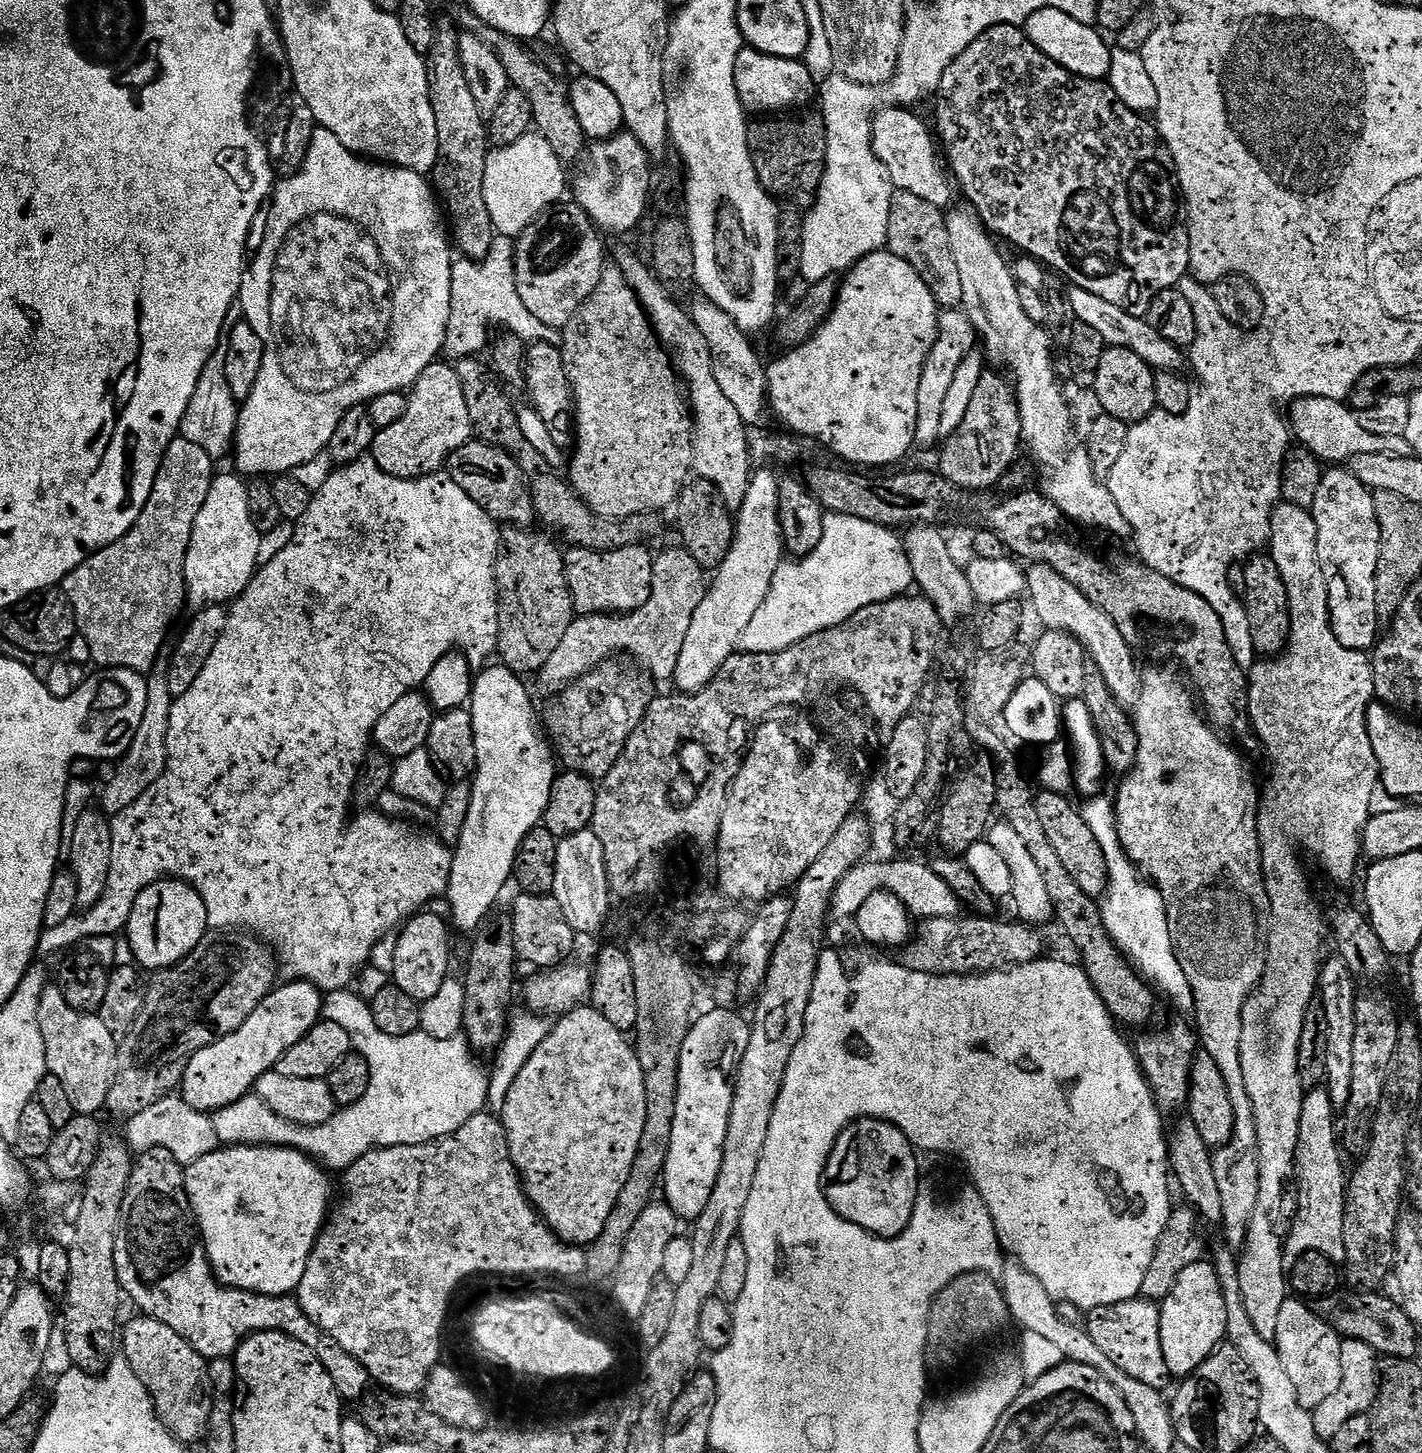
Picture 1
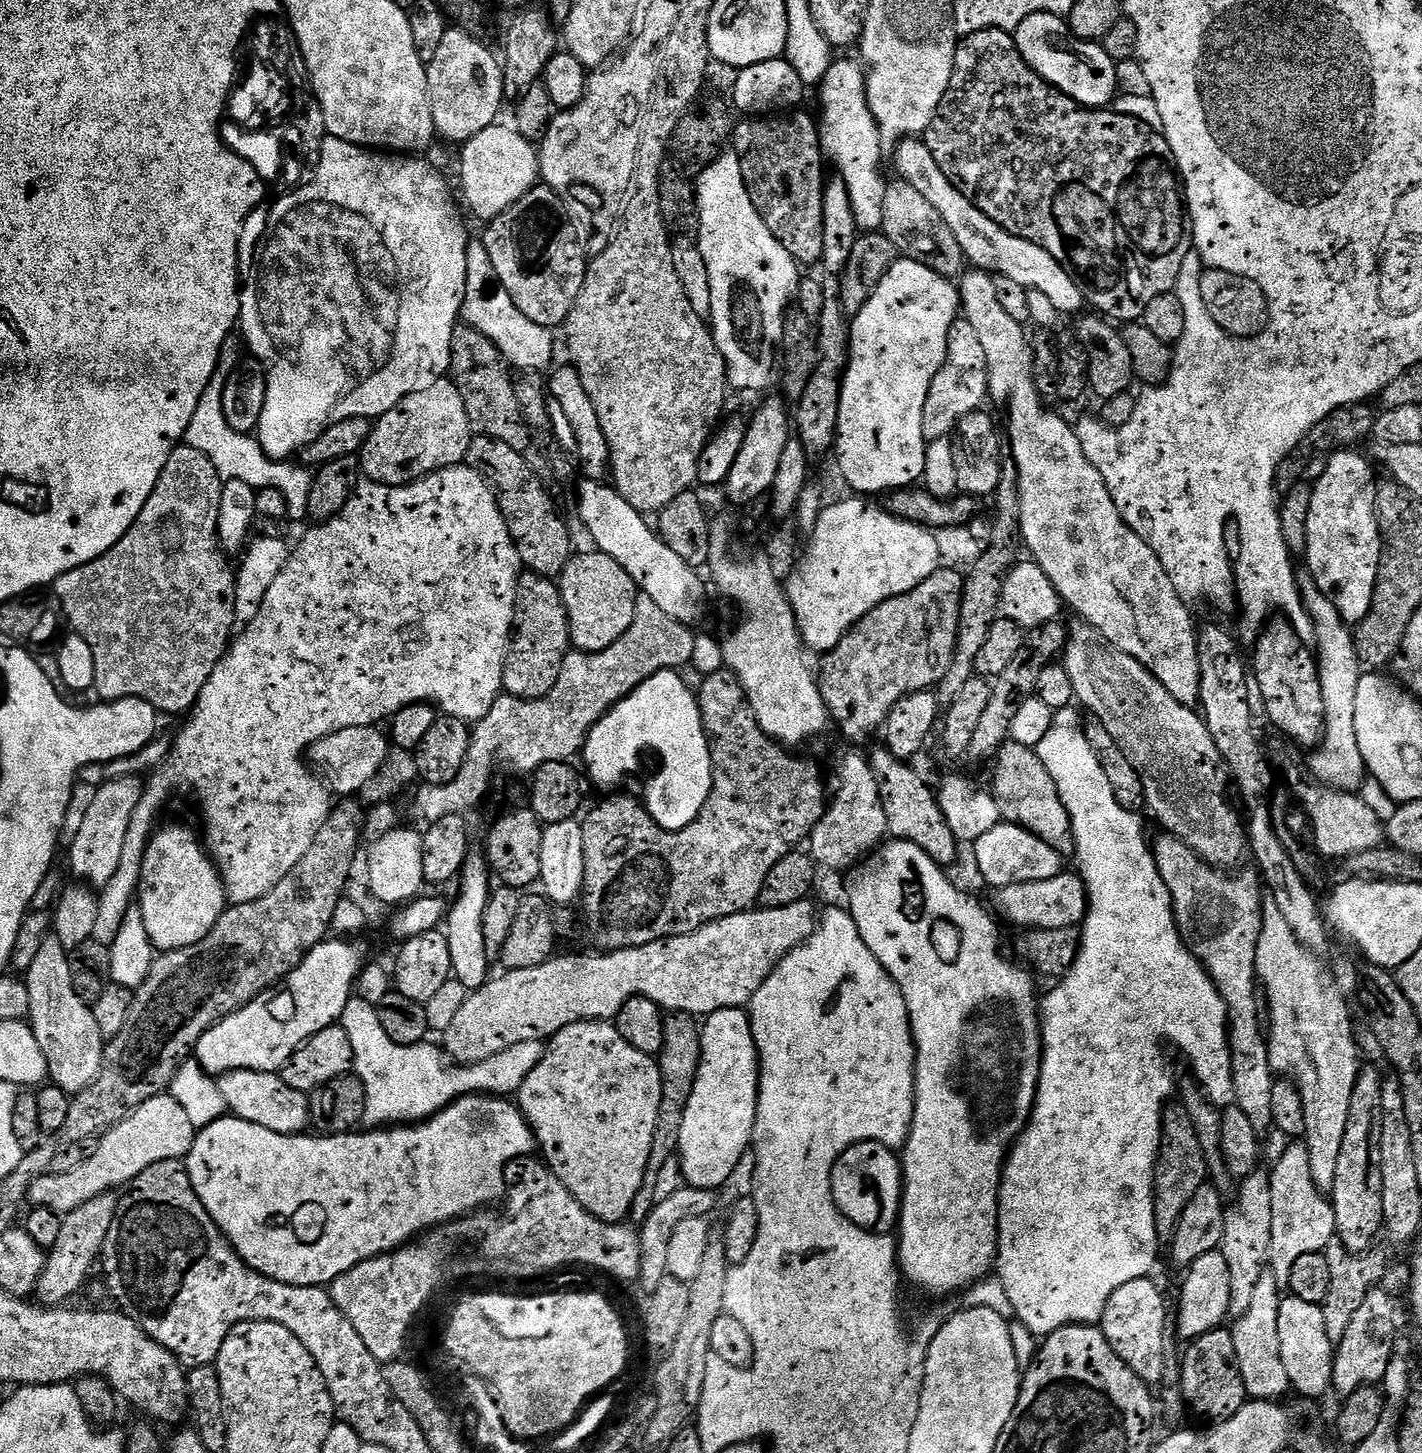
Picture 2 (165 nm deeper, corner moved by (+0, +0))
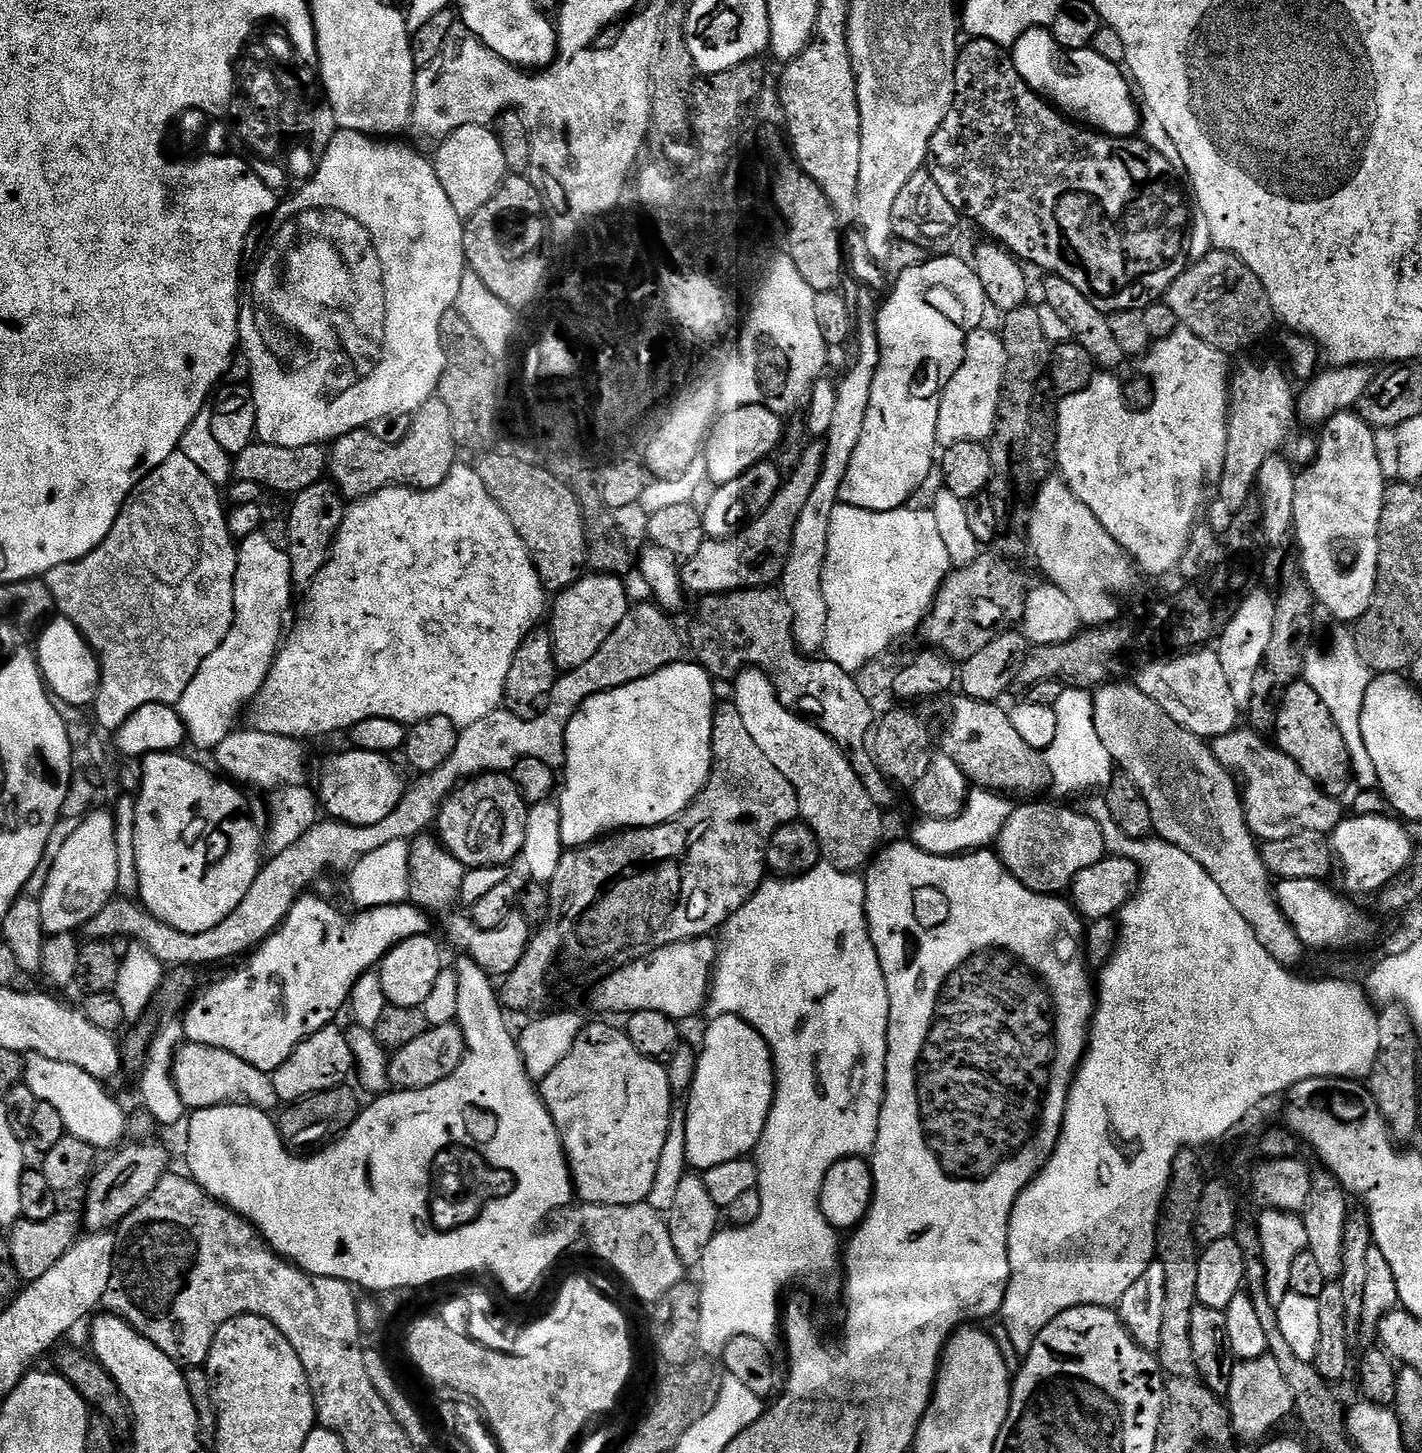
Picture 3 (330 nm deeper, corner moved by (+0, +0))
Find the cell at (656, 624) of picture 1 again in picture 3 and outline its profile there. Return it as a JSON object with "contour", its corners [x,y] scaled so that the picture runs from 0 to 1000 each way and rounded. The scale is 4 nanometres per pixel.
{"contour":[[[459,414],[450,416],[448,418],[447,416],[442,418],[440,425],[435,428],[432,436],[426,439],[423,447],[421,447],[421,450],[412,456],[412,458],[396,463],[392,467],[385,488],[378,494],[368,496],[359,489],[350,489],[324,502],[319,518],[313,526],[305,531],[295,533],[293,538],[289,538],[277,560],[269,563],[269,566],[264,568],[246,568],[239,564],[228,563],[220,567],[215,574],[212,574],[212,577],[210,577],[210,579],[207,579],[207,582],[204,582],[204,585],[193,587],[191,593],[189,595],[188,593],[184,597],[181,604],[179,604],[179,610],[173,613],[173,618],[170,618],[166,626],[159,629],[159,632],[156,632],[156,635],[148,640],[142,640],[142,643],[128,643],[128,640],[122,640],[122,637],[111,635],[111,632],[102,628],[95,619],[80,618],[63,635],[59,637],[58,643],[72,648],[82,646],[79,644],[91,644],[91,648],[101,650],[113,663],[122,666],[155,663],[157,661],[177,656],[197,638],[209,618],[214,616],[225,603],[231,599],[244,601],[256,589],[263,588],[269,582],[278,578],[287,579],[297,575],[305,568],[313,549],[316,546],[315,534],[331,535],[340,534],[341,531],[354,531],[359,529],[363,524],[371,520],[383,524],[389,530],[396,529],[397,506],[401,500],[401,494],[404,494],[412,480],[449,469],[479,454],[478,438],[475,431],[466,423],[469,424]]]}

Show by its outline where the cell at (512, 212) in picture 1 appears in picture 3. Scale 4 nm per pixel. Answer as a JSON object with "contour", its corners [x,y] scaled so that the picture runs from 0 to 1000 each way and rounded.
{"contour":[[[331,85],[319,89],[319,92],[314,94],[306,103],[306,105],[305,112],[308,125],[311,125],[311,131],[314,131],[314,136],[316,136],[316,142],[319,142],[319,145],[322,145],[324,150],[333,149],[334,146],[339,145],[339,142],[342,142],[342,139],[345,139],[345,136],[347,136],[347,134],[354,126],[355,121],[359,118],[352,96],[349,94],[349,92],[345,87],[339,85]]]}

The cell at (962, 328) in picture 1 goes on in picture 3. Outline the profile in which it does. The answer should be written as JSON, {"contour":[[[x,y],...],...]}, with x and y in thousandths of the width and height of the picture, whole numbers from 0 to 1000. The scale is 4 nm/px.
{"contour":[[[690,224],[681,231],[677,252],[674,252],[671,260],[668,260],[668,263],[665,263],[664,270],[661,272],[658,301],[662,306],[666,307],[674,304],[691,306],[697,304],[707,252],[707,238],[705,237],[703,228],[697,228],[695,224]]]}

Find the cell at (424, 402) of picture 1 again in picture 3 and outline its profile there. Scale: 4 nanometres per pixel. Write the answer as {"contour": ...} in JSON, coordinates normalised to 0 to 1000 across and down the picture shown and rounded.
{"contour":[[[308,274],[300,276],[291,284],[289,289],[290,292],[288,293],[287,298],[279,306],[272,306],[271,304],[267,303],[264,300],[261,300],[261,297],[254,296],[245,297],[233,306],[230,324],[232,326],[233,332],[239,337],[240,341],[250,345],[255,344],[257,341],[262,341],[266,337],[276,334],[297,337],[308,334],[315,328],[316,323],[321,321],[322,319],[322,317],[321,317],[322,306],[319,301],[319,293],[316,288],[316,282],[314,282],[314,277],[311,277]]]}

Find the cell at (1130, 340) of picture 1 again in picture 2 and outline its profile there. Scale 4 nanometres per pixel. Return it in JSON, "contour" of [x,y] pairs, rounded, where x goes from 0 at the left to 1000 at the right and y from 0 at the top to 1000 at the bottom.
{"contour":[[[649,96],[634,96],[629,100],[629,105],[630,116],[633,118],[631,118],[632,123],[643,128],[643,131],[646,131],[646,134],[648,134],[651,139],[654,139],[654,142],[660,145],[660,147],[662,147],[662,151],[665,151],[665,156],[668,156],[671,164],[674,164],[674,169],[677,169],[678,178],[681,182],[691,187],[710,191],[722,200],[736,202],[736,205],[738,205],[739,209],[747,216],[759,216],[763,214],[764,207],[761,200],[755,194],[755,191],[750,189],[746,182],[741,180],[741,178],[738,178],[738,175],[736,175],[733,169],[718,162],[712,162],[707,157],[702,156],[702,153],[693,150],[693,147],[688,145],[685,138],[678,134],[677,129],[669,127],[665,120],[660,117],[660,111],[657,111],[657,106],[654,106]]]}

